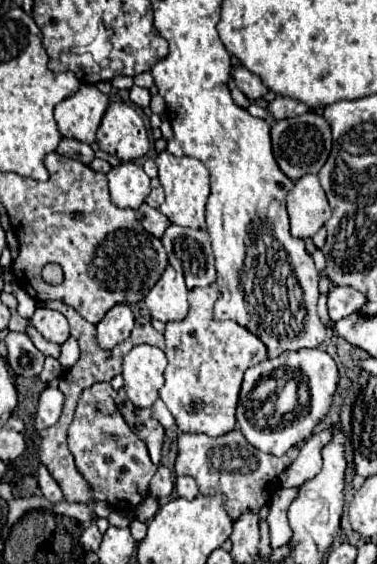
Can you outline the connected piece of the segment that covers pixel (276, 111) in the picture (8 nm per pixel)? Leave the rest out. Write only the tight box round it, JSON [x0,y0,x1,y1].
[266,98,310,120]

